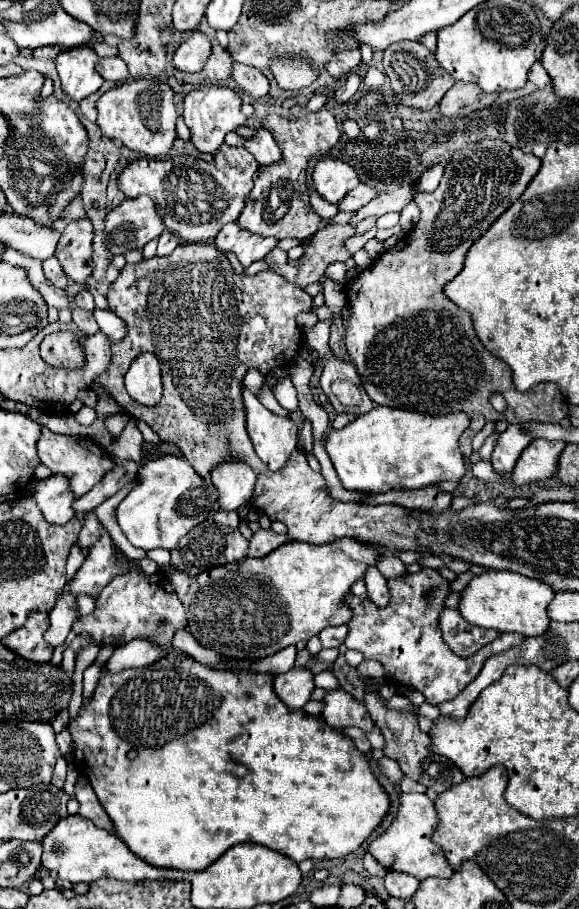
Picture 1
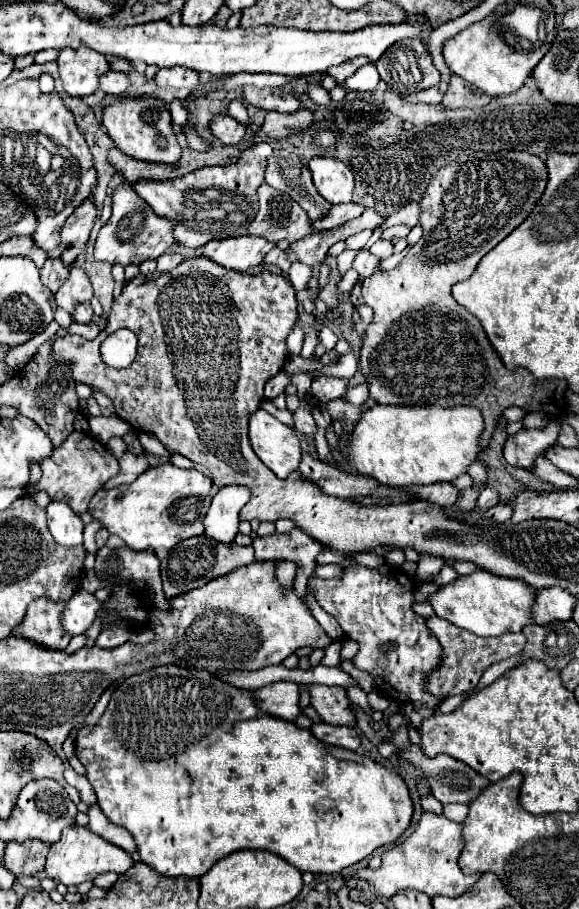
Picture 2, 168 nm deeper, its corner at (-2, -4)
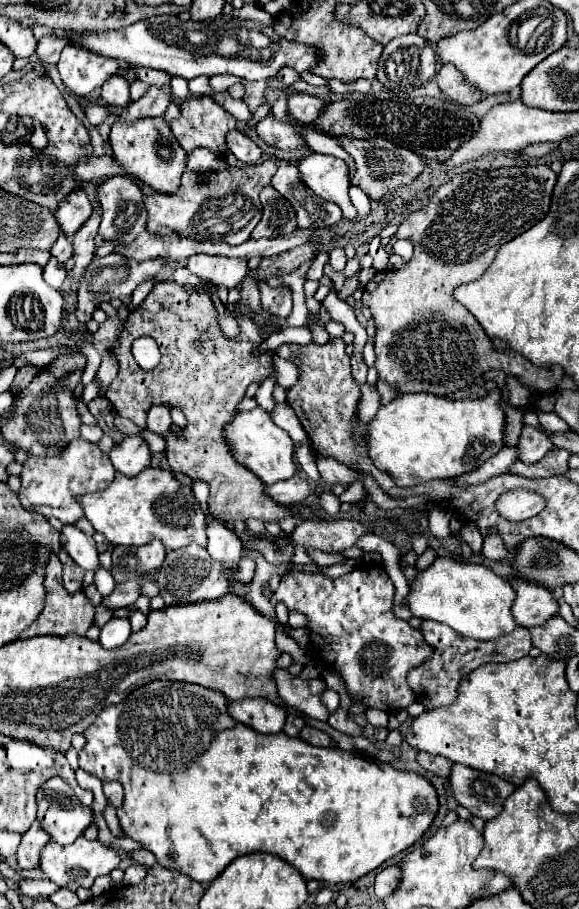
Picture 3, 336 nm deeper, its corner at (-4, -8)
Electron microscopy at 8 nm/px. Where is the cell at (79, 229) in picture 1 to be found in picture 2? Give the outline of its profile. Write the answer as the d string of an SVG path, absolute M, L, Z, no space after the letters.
M84 200L84 204L80 204L72 216L68 216L60 236L60 250L62 250L62 262L66 266L70 266L72 262L76 262L76 258L86 250L86 242L88 242L88 234L92 230L92 224L96 220L96 206L92 204L92 200Z

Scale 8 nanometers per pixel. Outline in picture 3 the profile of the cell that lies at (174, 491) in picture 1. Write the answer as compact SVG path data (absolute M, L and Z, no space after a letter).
M146 468L134 478L116 474L110 488L86 494L78 498L78 504L84 508L84 514L92 522L94 530L104 534L114 546L138 548L154 538L158 538L166 550L182 548L190 542L206 546L206 514L202 512L192 488L178 482L172 472L164 468Z

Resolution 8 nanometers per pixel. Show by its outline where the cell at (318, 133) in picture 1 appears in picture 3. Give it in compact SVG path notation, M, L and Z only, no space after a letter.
M266 186L260 192L260 202L262 202L264 214L258 226L252 230L254 240L286 236L298 228L296 212L292 204L284 196L280 196L272 186Z

